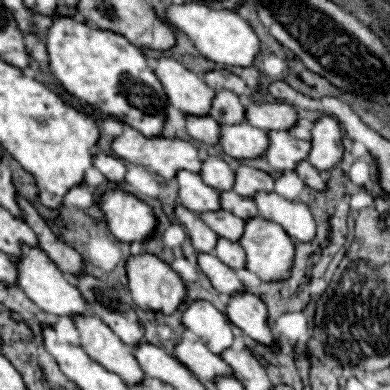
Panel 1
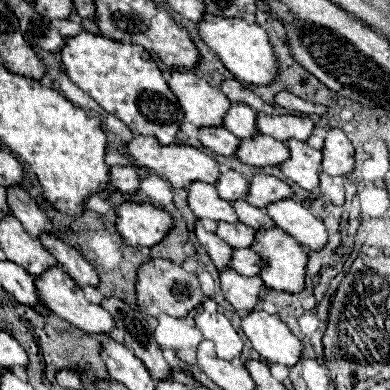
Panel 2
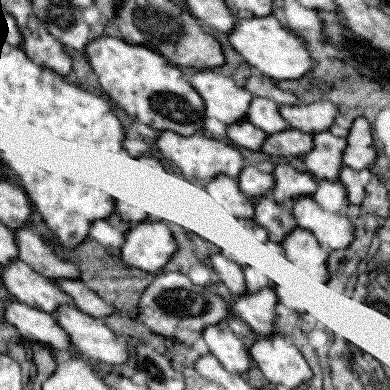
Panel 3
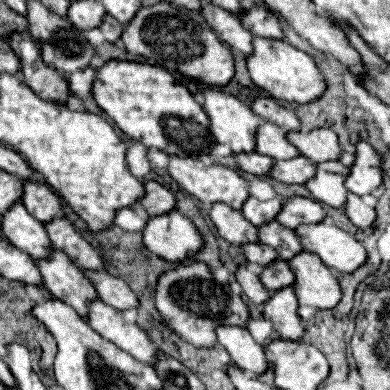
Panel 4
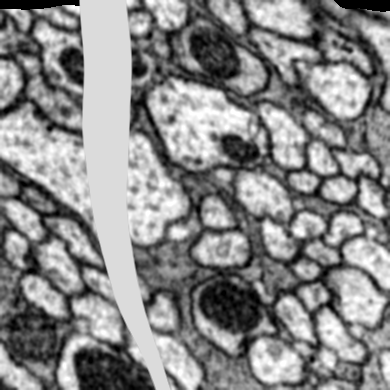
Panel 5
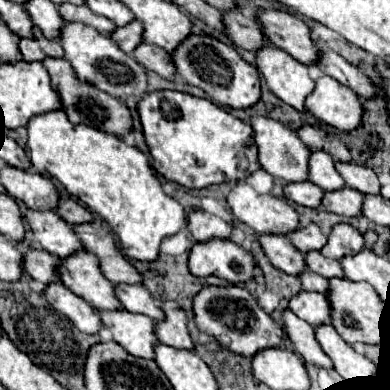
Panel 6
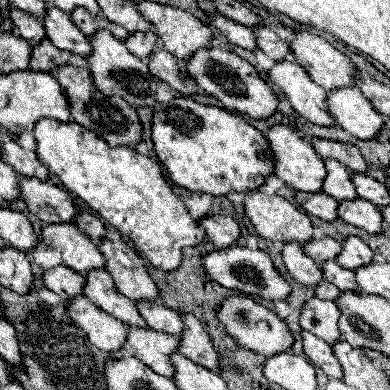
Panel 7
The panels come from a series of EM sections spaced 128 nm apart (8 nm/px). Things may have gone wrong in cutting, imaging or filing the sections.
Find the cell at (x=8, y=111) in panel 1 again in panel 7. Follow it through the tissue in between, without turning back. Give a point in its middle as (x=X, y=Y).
(x=130, y=190)

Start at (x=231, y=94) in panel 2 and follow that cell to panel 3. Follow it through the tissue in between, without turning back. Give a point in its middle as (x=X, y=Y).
(x=260, y=86)

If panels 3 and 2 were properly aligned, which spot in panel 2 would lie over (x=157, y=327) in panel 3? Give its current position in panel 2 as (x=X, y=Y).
(x=163, y=316)

